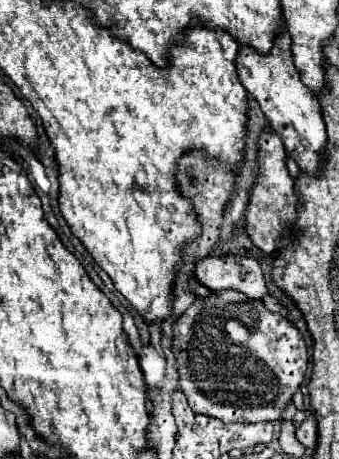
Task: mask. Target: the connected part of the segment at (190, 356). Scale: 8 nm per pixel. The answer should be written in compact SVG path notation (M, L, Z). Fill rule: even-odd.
M222 290L208 298L198 298L174 324L172 350L176 354L180 388L192 410L222 422L244 424L280 420L286 404L292 402L292 396L300 390L310 362L300 330L282 314L270 312L264 302L252 300L238 290Z

